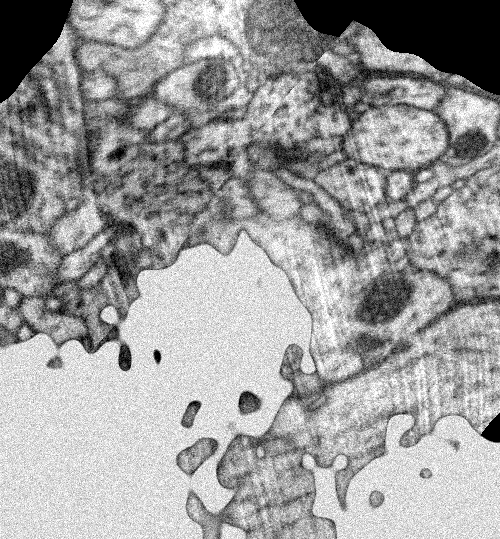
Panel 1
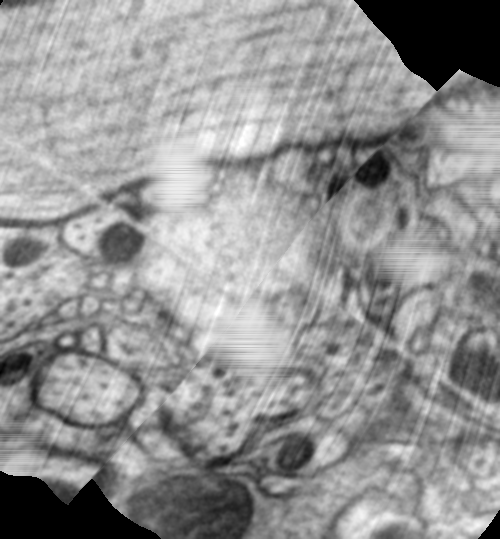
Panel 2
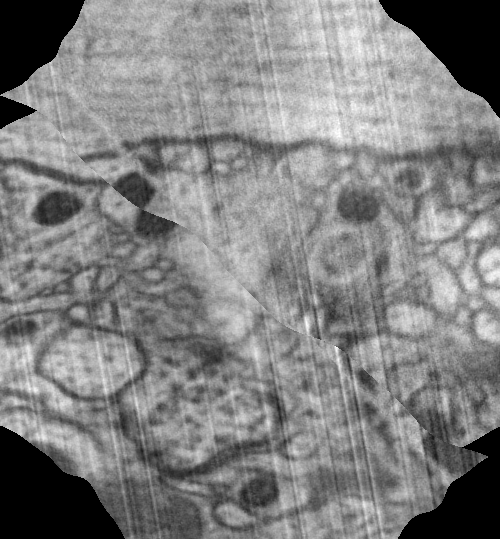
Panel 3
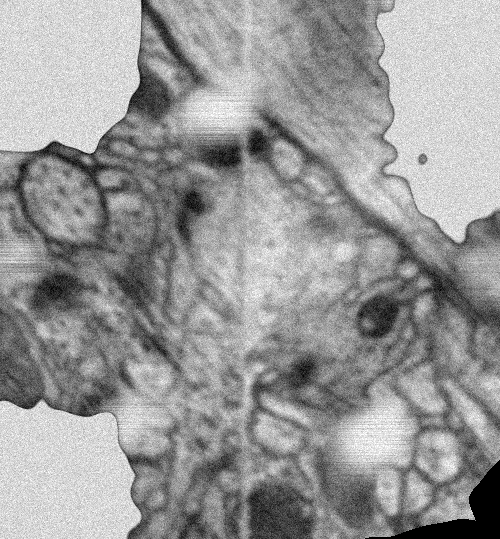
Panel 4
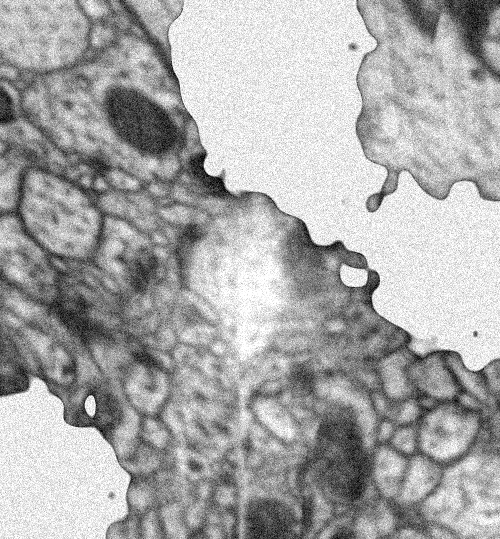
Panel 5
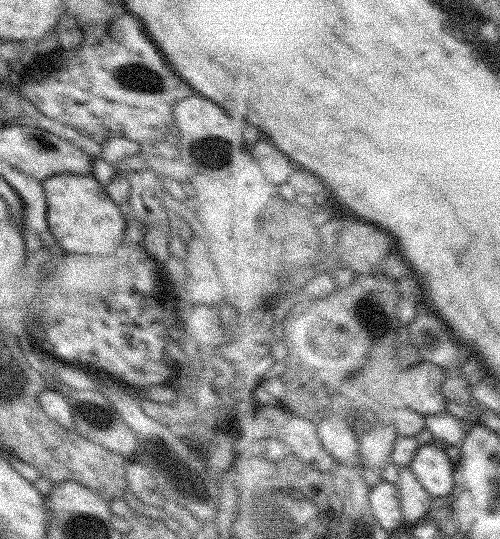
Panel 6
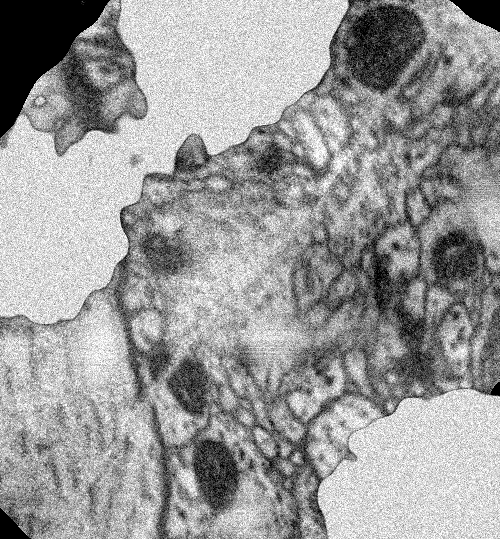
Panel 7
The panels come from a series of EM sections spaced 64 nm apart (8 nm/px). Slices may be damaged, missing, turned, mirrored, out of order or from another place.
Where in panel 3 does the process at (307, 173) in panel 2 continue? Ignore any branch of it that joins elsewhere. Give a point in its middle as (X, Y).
(311, 162)

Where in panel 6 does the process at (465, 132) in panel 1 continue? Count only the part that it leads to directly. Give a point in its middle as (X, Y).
(36, 151)

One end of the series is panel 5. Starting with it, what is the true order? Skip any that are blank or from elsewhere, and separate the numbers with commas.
5, 7, 4, 1, 2, 3, 6

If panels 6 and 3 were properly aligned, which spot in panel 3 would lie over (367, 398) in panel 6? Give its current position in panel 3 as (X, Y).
(407, 267)

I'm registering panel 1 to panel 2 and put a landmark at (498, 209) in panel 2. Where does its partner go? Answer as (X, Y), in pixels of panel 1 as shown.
(1, 328)

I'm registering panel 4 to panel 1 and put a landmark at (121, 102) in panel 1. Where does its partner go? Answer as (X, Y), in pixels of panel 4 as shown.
(160, 471)

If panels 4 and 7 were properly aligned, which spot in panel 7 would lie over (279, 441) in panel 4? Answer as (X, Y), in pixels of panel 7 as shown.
(334, 113)

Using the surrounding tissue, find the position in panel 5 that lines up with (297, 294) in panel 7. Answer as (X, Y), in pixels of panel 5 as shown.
(197, 298)

